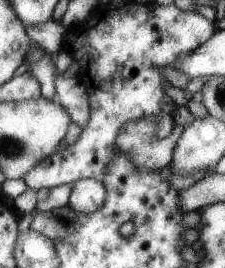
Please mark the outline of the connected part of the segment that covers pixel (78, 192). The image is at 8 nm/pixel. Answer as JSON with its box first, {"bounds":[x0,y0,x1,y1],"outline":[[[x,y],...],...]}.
{"bounds":[69,178,106,214],"outline":[[[93,178],[76,180],[72,183],[72,192],[69,197],[69,207],[91,214],[102,208],[106,198],[106,190],[100,181]]]}

